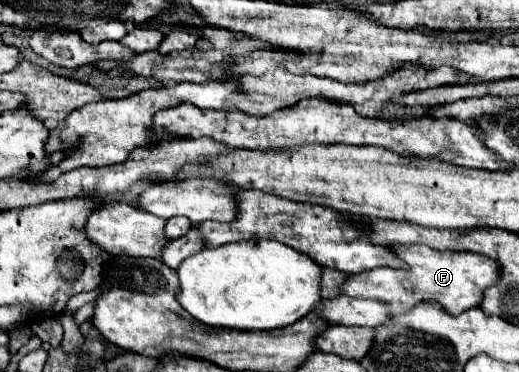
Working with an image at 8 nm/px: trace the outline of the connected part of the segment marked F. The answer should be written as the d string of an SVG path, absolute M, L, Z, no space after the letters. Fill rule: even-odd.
M393 246L393 254L403 258L409 268L393 270L393 268L375 268L365 274L349 276L341 284L341 294L353 298L371 298L389 306L389 312L403 314L409 306L421 300L437 300L449 314L461 314L469 308L481 304L481 294L485 286L497 282L497 264L483 254L473 252L437 252L427 246Z

